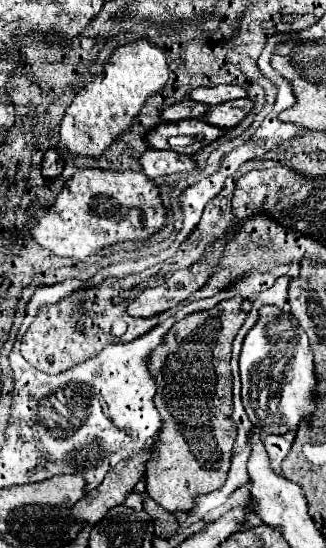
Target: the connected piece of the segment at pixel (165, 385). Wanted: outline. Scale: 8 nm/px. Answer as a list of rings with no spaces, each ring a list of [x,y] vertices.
[[[233,297],[209,311],[185,317],[151,355],[151,371],[159,385],[155,407],[163,417],[163,433],[157,441],[159,455],[147,465],[145,483],[149,497],[169,513],[191,511],[197,495],[221,489],[227,481],[237,437],[237,425],[231,419],[233,375],[229,361],[233,339],[247,317],[245,305],[251,301]]]

